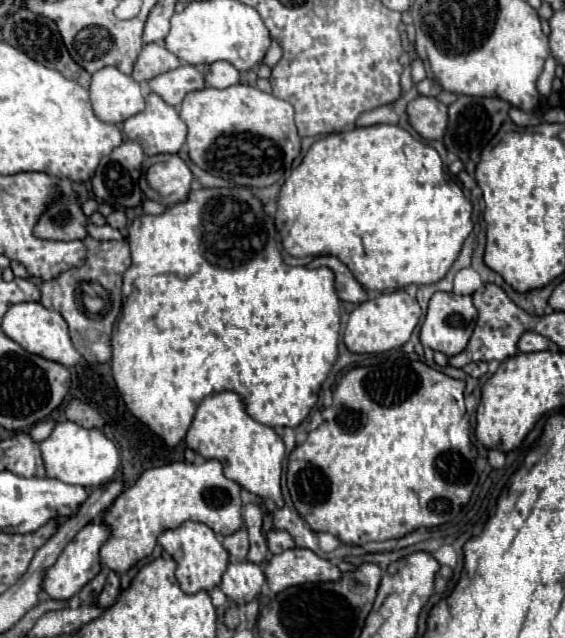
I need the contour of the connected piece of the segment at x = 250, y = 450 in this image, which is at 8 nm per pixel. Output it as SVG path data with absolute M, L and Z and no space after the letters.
M234 391L210 393L198 405L194 421L186 433L186 445L200 453L204 459L218 459L224 465L224 473L228 479L238 481L246 491L258 497L270 497L278 507L284 505L280 477L282 477L282 461L284 461L284 441L276 435L272 427L266 427L254 421L246 413L244 399Z

